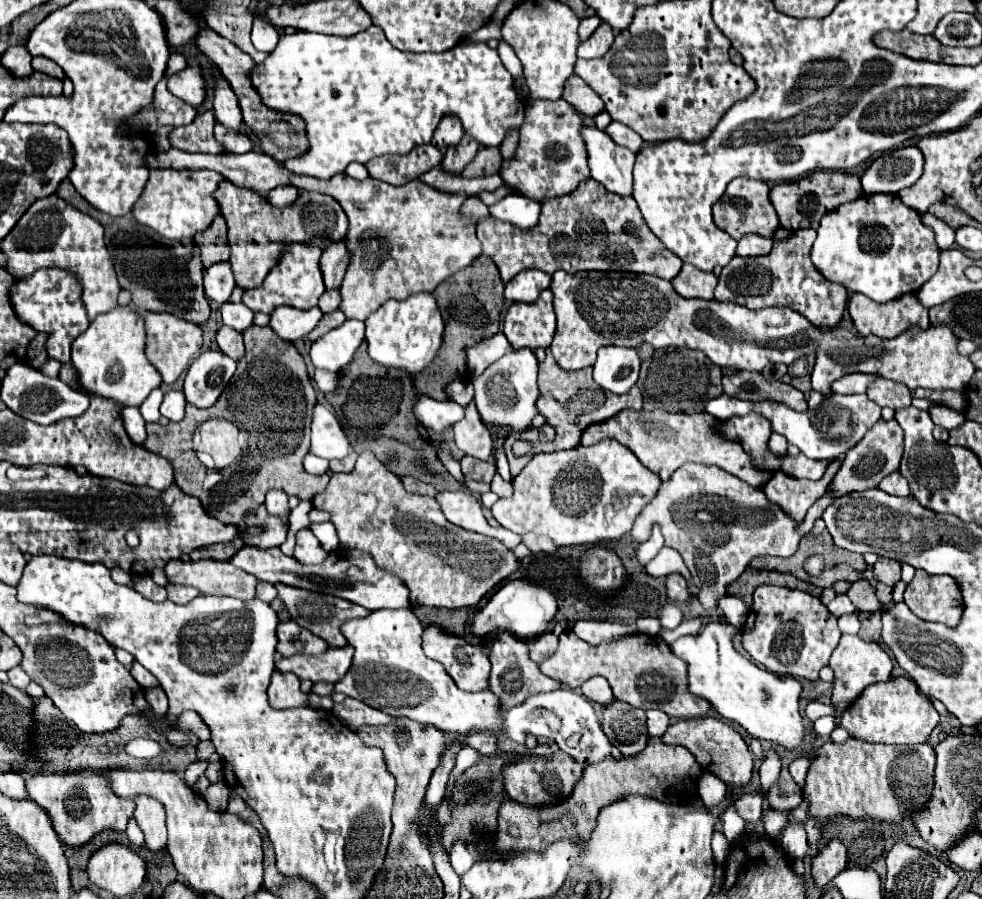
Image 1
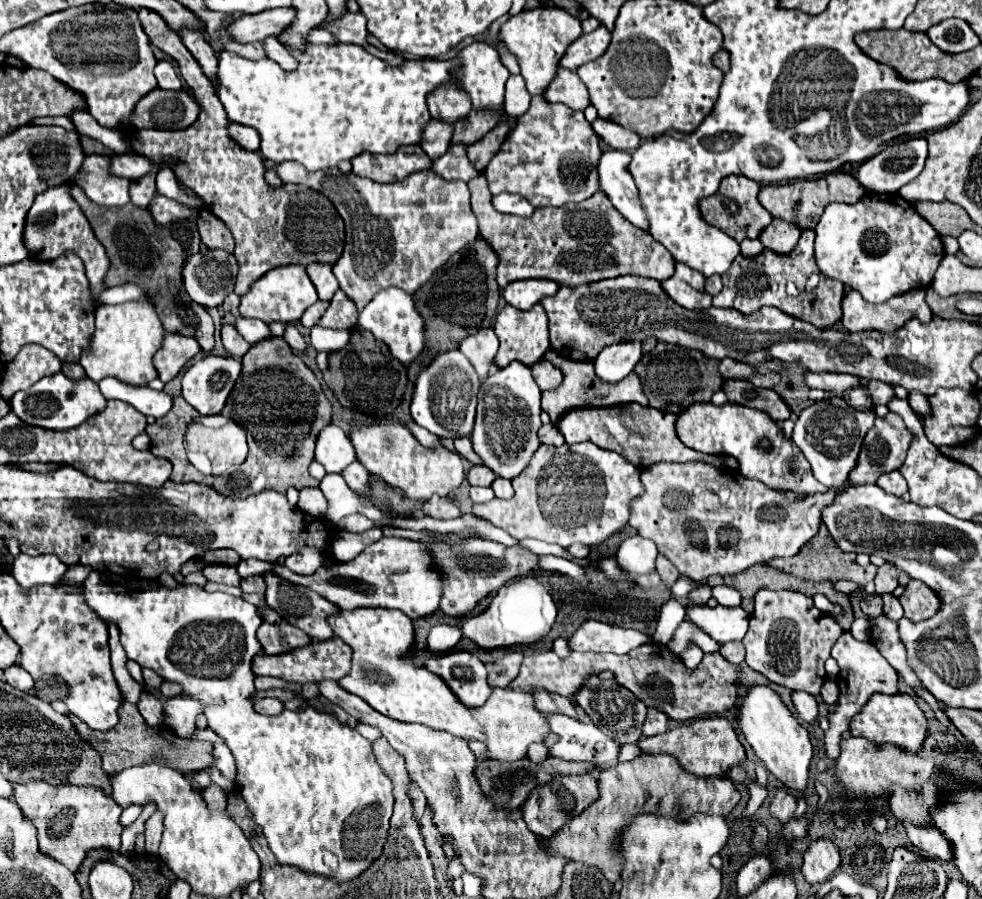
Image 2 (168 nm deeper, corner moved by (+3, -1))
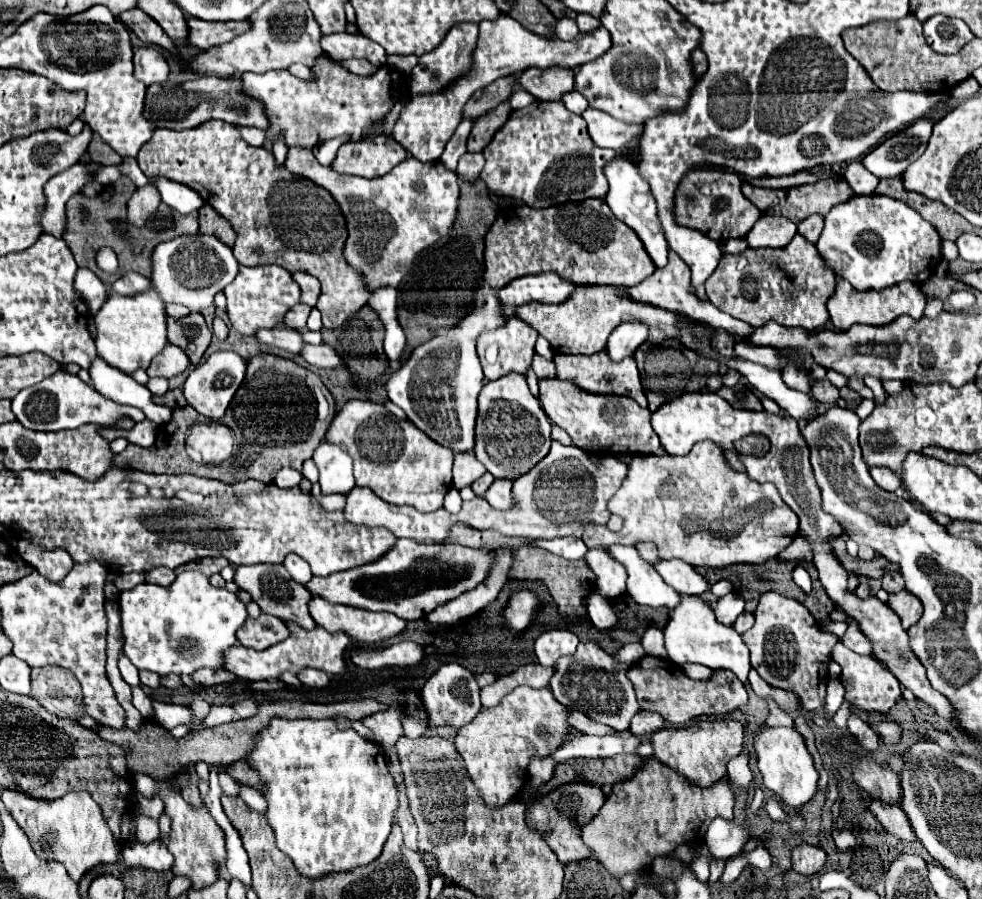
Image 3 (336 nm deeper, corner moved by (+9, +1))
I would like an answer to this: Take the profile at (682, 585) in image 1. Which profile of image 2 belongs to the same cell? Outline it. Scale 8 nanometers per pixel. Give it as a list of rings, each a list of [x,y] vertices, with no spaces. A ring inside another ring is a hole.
[[[657,556],[657,572],[659,572],[659,576],[661,576],[661,580],[663,580],[663,584],[667,584],[669,588],[677,582],[677,578],[679,578],[679,572],[677,572],[677,568],[665,558],[665,556]]]

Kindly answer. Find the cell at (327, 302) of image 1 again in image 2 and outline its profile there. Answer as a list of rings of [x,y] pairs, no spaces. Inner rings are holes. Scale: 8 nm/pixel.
[[[315,302],[313,306],[309,306],[309,308],[305,310],[305,314],[301,316],[299,322],[301,322],[305,328],[315,326],[315,324],[319,322],[319,318],[323,316],[323,312],[327,310],[327,306],[329,306],[329,302]]]

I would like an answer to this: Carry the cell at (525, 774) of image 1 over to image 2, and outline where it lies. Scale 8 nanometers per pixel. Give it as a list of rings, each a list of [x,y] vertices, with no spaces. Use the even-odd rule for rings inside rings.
[[[583,774],[583,776],[557,776],[553,780],[553,784],[549,786],[541,786],[537,788],[527,802],[523,804],[523,820],[527,824],[527,828],[543,838],[549,840],[555,832],[559,832],[559,828],[563,828],[563,824],[567,820],[571,820],[573,816],[581,814],[583,808],[589,808],[589,804],[593,804],[593,800],[599,798],[599,786],[597,786],[597,778],[591,774]]]

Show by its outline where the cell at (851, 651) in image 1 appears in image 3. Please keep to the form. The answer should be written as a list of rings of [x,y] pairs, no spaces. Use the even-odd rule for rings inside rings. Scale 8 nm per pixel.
[[[841,640],[833,648],[833,660],[843,668],[841,672],[841,682],[845,686],[845,700],[857,708],[857,710],[867,710],[867,712],[889,712],[891,706],[897,702],[901,696],[901,684],[897,678],[885,670],[881,664],[873,660],[873,656],[861,656],[849,650]]]

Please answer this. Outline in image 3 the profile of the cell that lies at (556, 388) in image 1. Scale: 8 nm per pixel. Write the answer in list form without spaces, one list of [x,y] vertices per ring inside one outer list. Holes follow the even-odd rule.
[[[605,350],[599,354],[579,354],[579,356],[571,356],[571,354],[555,354],[555,366],[557,366],[557,378],[565,380],[565,382],[573,382],[575,386],[579,386],[585,392],[591,394],[619,394],[619,396],[631,396],[633,400],[637,400],[639,406],[647,408],[647,398],[643,394],[641,388],[641,378],[639,378],[639,370],[635,366],[633,358],[625,358],[623,362],[607,362],[607,354]]]

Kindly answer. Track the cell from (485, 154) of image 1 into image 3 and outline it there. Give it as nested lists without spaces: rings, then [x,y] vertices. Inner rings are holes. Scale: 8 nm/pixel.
[[[503,102],[495,110],[491,110],[491,114],[479,118],[479,122],[473,124],[473,130],[469,134],[467,152],[481,152],[491,142],[495,132],[507,122],[509,114],[511,114],[511,106],[509,102]]]

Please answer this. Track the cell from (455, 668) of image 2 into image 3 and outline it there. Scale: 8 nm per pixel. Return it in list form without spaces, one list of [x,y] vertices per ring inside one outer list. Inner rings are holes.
[[[457,662],[441,664],[441,668],[425,682],[425,686],[421,690],[421,698],[423,698],[423,704],[427,708],[429,722],[433,728],[445,726],[445,724],[461,728],[467,722],[471,722],[471,718],[475,718],[475,714],[481,710],[479,686],[477,686],[473,672],[467,670],[465,666],[457,664]]]

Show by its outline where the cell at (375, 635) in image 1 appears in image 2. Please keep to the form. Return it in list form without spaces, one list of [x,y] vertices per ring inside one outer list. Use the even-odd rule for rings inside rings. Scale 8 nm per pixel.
[[[355,608],[355,610],[341,610],[333,616],[329,616],[329,626],[333,628],[335,636],[341,638],[345,644],[353,648],[353,666],[351,672],[339,680],[339,684],[357,696],[361,696],[371,708],[377,712],[399,720],[399,722],[411,722],[421,724],[431,730],[445,730],[453,736],[459,736],[463,740],[479,740],[485,744],[485,758],[497,760],[497,762],[513,762],[527,756],[527,748],[533,742],[545,742],[549,734],[549,722],[545,716],[535,708],[535,698],[531,692],[521,690],[507,690],[507,688],[495,688],[485,706],[481,708],[465,708],[457,696],[447,688],[447,684],[431,674],[425,668],[417,668],[409,658],[409,648],[413,644],[413,622],[403,612],[397,610],[385,610],[385,608]]]

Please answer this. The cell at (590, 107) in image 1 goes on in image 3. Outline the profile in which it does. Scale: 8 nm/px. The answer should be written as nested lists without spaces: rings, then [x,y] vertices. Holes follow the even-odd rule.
[[[529,68],[521,74],[519,84],[537,100],[559,102],[567,92],[575,90],[573,78],[571,68]]]

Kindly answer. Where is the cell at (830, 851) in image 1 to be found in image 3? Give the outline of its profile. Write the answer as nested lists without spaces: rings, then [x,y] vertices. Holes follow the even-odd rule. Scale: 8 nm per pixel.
[[[801,844],[793,850],[793,870],[805,876],[813,876],[819,874],[823,870],[823,866],[827,864],[827,854],[823,848],[819,846],[809,846],[809,844]]]

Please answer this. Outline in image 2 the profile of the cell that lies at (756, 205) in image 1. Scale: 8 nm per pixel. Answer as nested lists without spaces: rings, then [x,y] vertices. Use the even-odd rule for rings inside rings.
[[[741,174],[727,176],[713,196],[701,200],[699,212],[707,224],[717,226],[719,230],[723,230],[727,236],[731,236],[737,242],[741,242],[745,238],[757,238],[761,234],[761,230],[765,228],[765,224],[771,222],[771,214],[757,200],[759,188],[761,186],[755,180],[749,180]]]

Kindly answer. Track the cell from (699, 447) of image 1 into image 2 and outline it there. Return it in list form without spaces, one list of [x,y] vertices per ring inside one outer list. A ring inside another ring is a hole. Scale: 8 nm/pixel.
[[[619,404],[609,408],[575,408],[573,412],[565,412],[565,416],[561,416],[557,428],[563,432],[569,444],[589,440],[603,450],[613,450],[625,456],[625,460],[629,460],[639,468],[647,468],[657,462],[691,462],[691,460],[703,460],[707,464],[725,468],[723,456],[707,456],[687,448],[675,434],[675,418],[677,416],[671,412],[645,408],[641,404]]]

